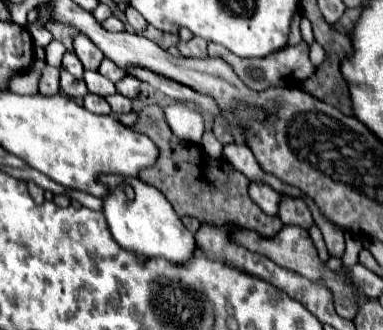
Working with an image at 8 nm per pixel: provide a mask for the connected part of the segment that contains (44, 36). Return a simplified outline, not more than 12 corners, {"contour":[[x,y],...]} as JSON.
{"contour":[[39,23],[29,25],[29,33],[35,45],[45,47],[53,39],[45,27]]}

